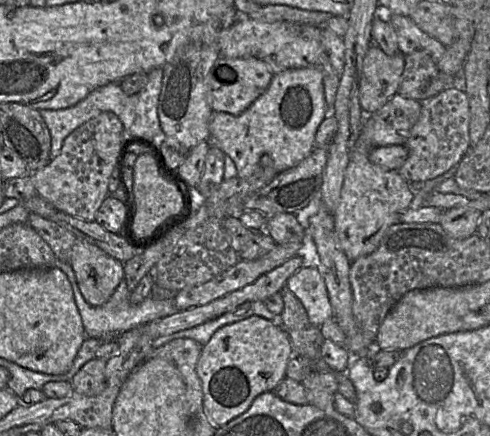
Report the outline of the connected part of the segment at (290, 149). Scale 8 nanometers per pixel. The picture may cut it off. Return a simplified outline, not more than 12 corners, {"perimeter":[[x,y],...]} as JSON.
{"perimeter":[[322,73],[274,74],[240,115],[213,111],[210,141],[239,178],[263,155],[281,173],[315,148]]}

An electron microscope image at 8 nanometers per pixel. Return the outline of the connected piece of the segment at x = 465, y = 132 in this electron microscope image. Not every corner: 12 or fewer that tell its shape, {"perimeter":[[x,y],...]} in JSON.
{"perimeter":[[462,86],[423,101],[398,173],[422,184],[470,149]]}

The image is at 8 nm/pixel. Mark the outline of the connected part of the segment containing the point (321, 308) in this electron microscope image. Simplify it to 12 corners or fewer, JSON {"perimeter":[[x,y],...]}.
{"perimeter":[[301,267],[285,287],[301,302],[310,323],[333,318],[318,268]]}

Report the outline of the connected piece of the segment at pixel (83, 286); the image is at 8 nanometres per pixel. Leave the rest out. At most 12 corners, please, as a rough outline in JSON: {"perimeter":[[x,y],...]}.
{"perimeter":[[79,239],[70,265],[83,297],[105,304],[122,262]]}

